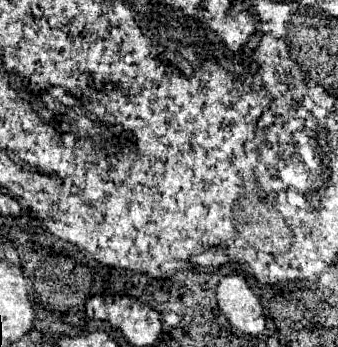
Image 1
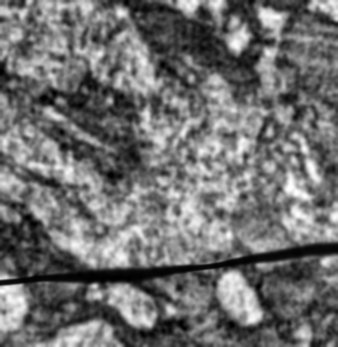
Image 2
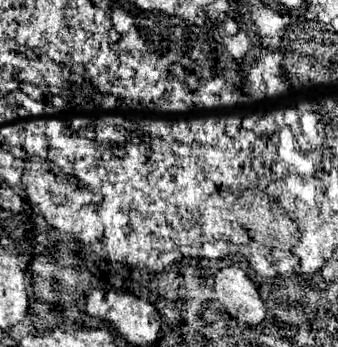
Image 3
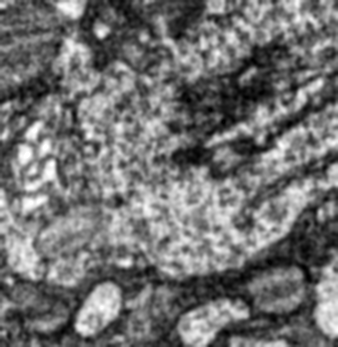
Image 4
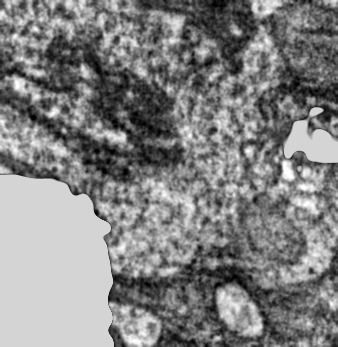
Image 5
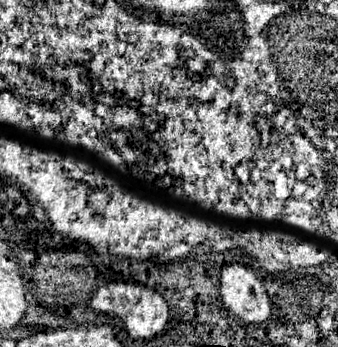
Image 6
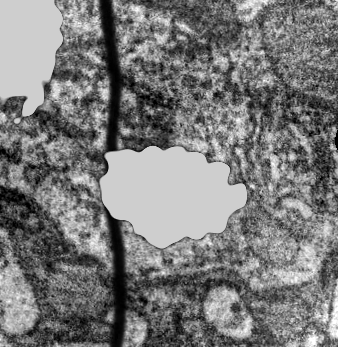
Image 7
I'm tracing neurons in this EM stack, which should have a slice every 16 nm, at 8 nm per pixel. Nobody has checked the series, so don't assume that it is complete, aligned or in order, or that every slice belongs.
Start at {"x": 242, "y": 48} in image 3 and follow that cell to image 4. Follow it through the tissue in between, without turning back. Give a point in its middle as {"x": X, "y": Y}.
{"x": 100, "y": 31}

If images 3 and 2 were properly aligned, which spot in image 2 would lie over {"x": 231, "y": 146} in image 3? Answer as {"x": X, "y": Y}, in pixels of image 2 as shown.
{"x": 234, "y": 179}

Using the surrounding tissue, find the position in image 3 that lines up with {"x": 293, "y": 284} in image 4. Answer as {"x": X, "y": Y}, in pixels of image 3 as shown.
{"x": 43, "y": 273}

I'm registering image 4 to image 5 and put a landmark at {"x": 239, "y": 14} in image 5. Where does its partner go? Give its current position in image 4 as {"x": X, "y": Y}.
{"x": 98, "y": 14}

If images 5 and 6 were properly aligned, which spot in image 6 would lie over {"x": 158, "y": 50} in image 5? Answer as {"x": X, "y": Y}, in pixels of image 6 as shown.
{"x": 151, "y": 69}

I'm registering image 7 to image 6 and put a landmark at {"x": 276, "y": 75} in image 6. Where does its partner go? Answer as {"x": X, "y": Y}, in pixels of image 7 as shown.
{"x": 270, "y": 63}

